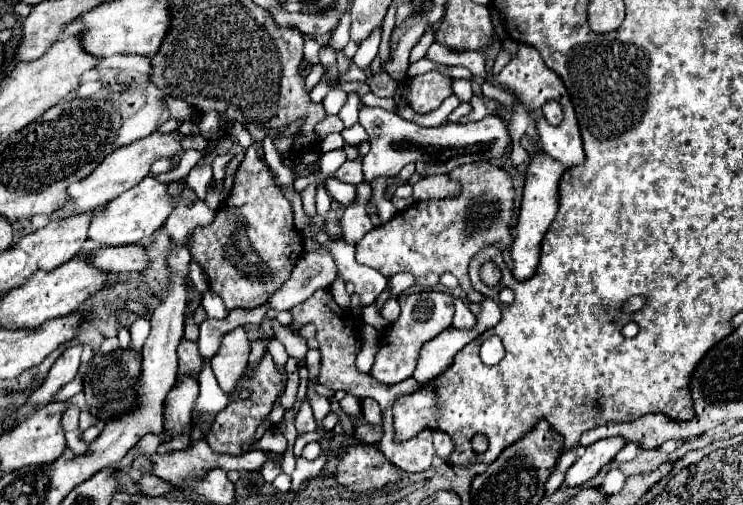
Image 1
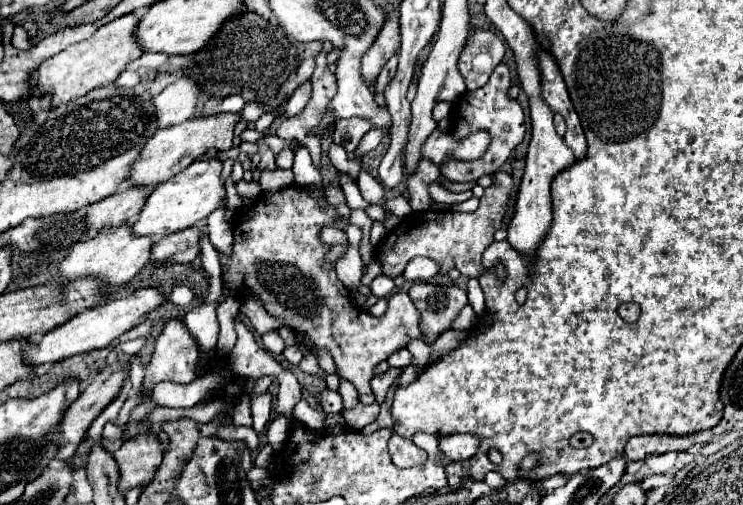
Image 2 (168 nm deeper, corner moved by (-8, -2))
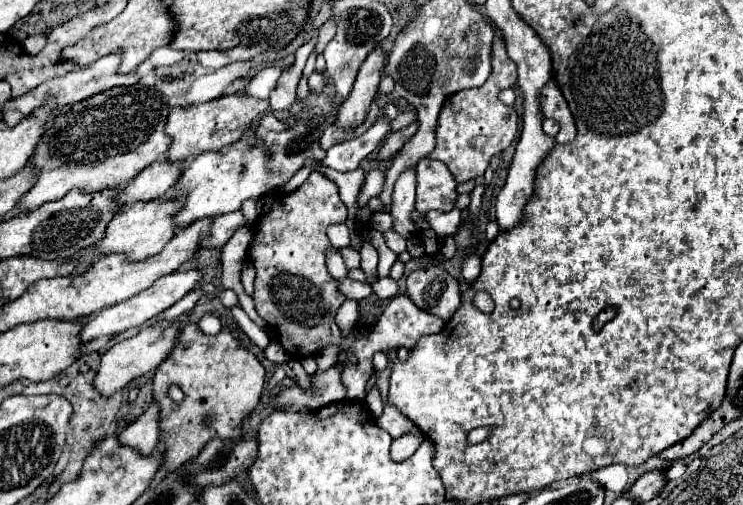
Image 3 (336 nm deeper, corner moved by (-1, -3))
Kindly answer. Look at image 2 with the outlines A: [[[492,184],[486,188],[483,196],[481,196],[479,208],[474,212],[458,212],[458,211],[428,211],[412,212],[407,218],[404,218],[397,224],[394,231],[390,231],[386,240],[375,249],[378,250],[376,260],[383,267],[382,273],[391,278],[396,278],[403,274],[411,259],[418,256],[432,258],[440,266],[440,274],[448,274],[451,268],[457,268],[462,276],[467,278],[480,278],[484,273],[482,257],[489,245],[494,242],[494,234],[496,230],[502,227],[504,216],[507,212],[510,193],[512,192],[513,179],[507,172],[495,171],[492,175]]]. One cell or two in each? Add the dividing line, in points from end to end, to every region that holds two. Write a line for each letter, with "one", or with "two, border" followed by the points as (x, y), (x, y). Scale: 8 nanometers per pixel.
A: one

